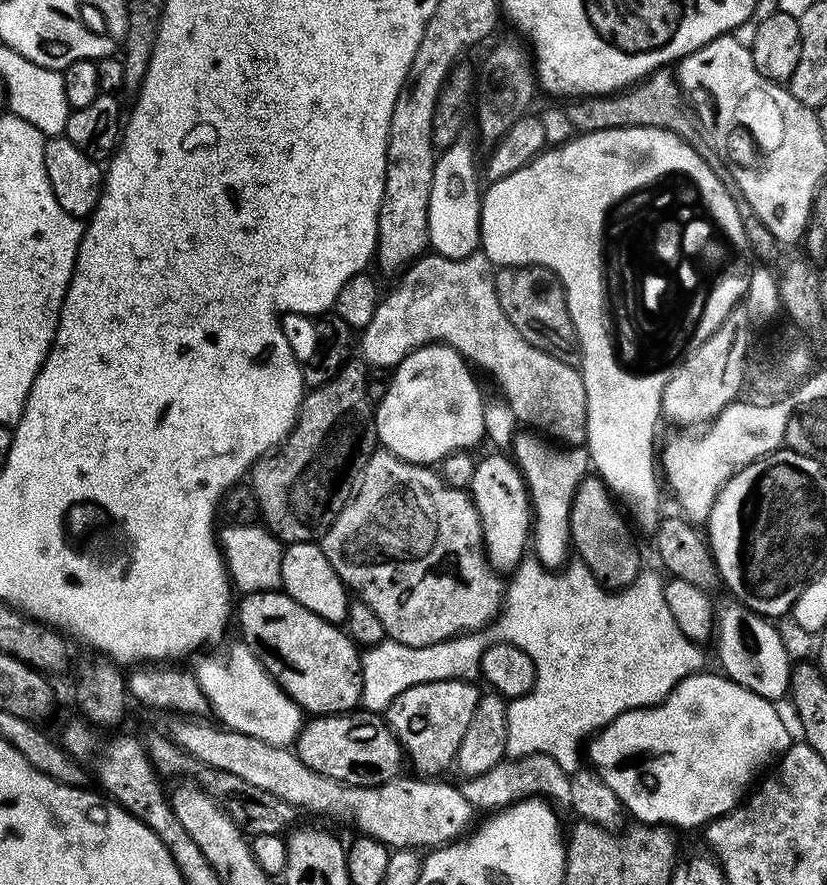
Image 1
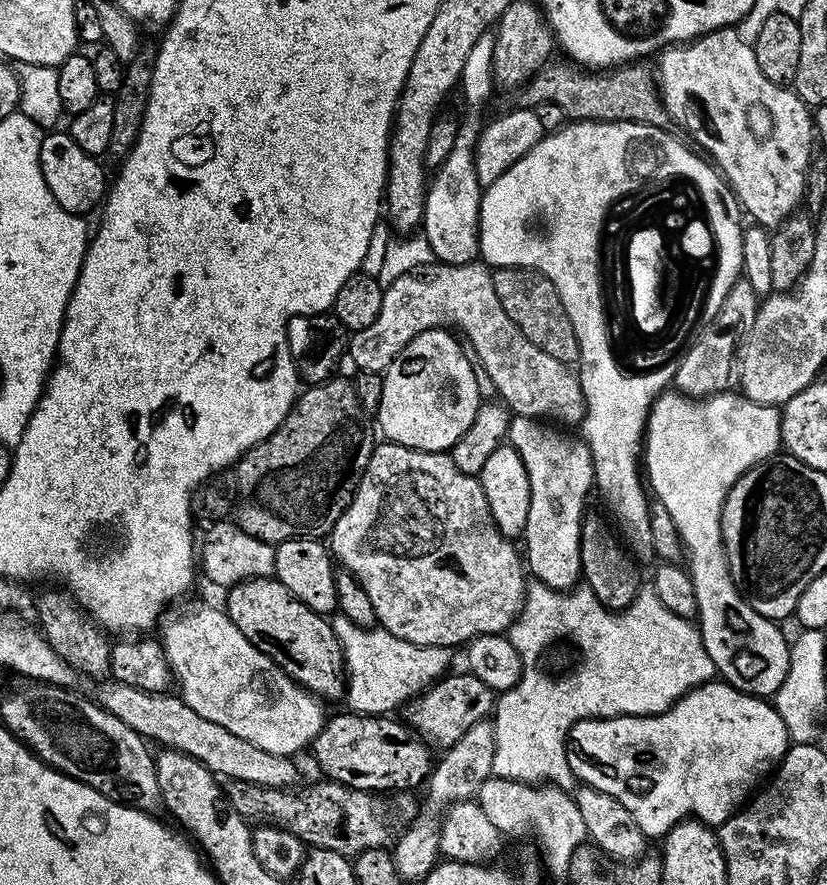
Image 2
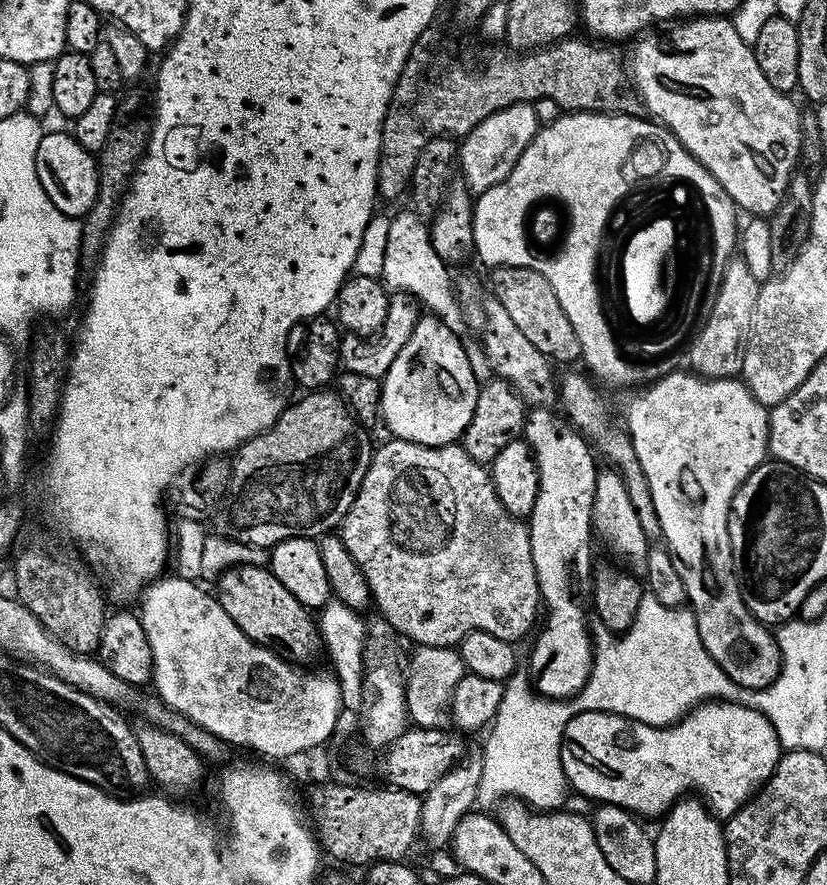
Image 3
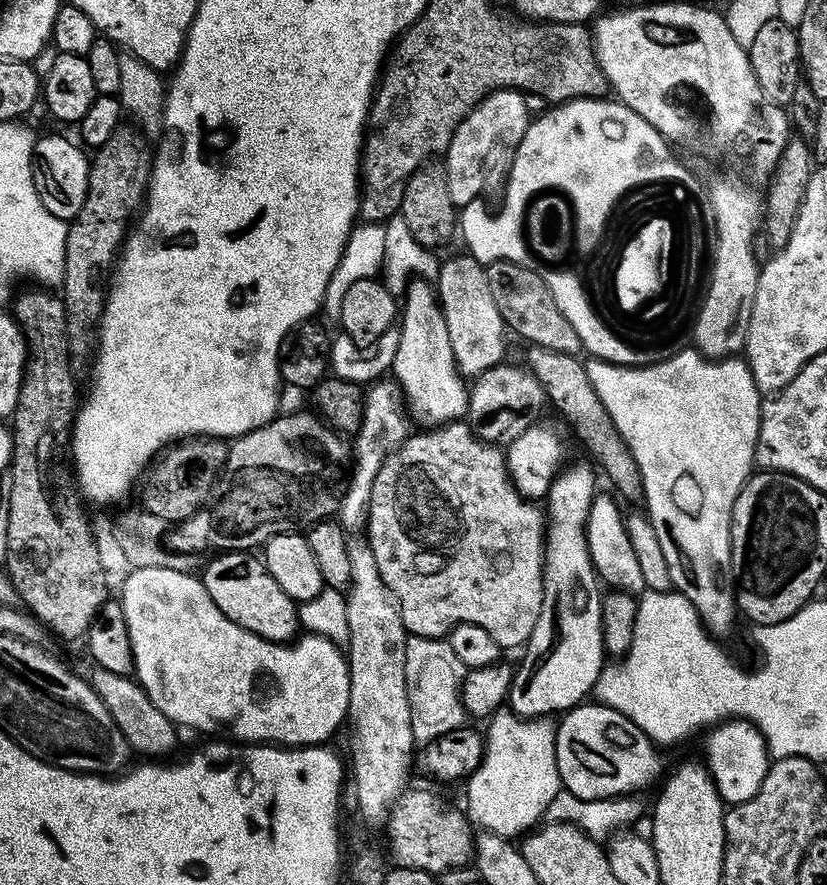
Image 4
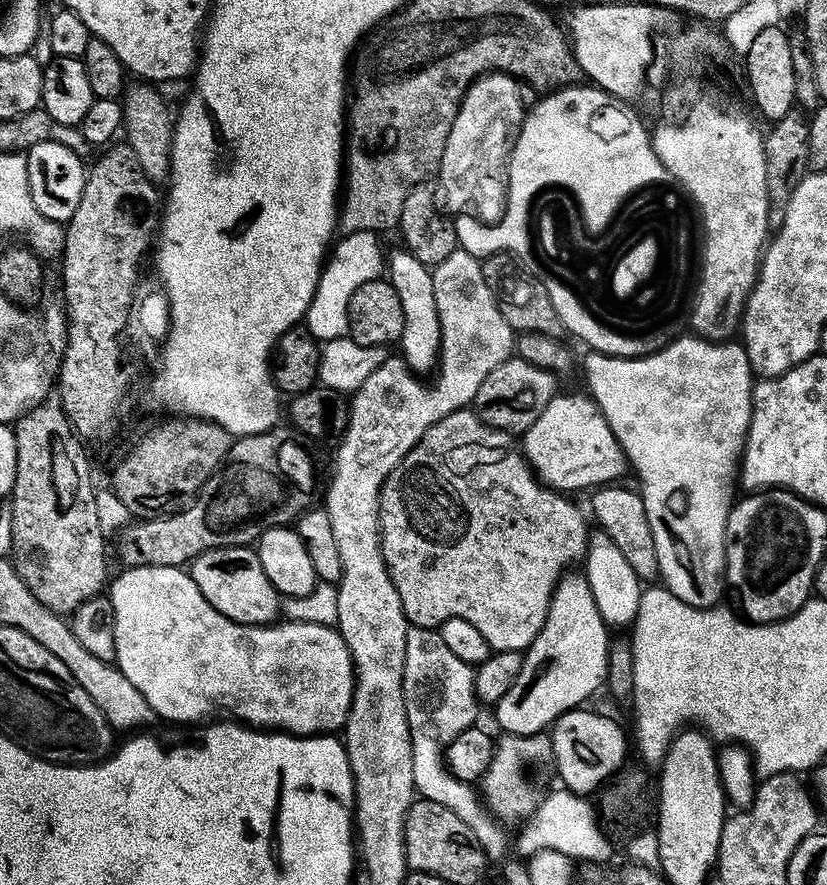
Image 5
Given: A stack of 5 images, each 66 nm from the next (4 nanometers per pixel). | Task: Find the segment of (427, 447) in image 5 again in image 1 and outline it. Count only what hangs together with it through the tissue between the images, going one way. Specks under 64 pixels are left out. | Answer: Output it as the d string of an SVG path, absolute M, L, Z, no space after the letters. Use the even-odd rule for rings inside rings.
M383 446L377 447L376 451L370 454L366 466L360 471L360 478L356 481L352 497L346 502L346 506L338 514L338 518L334 518L330 530L326 530L326 534L319 541L319 545L326 554L326 558L330 558L330 566L334 566L338 578L342 578L342 582L349 593L354 594L355 599L366 602L366 606L370 606L370 610L374 610L374 614L378 614L378 618L384 627L385 637L406 646L430 646L469 630L487 629L488 625L499 616L506 597L505 581L503 579L500 581L496 577L499 576L497 569L492 567L487 554L484 553L482 522L471 495L465 489L450 487L440 477L440 473L435 467L406 462L392 452L387 452Z

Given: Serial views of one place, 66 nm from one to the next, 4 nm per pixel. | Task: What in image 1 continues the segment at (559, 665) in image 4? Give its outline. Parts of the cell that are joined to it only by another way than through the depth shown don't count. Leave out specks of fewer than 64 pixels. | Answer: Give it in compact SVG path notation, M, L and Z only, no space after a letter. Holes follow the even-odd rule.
M520 430L512 437L510 450L524 475L533 507L532 548L536 550L535 557L545 568L559 569L570 556L569 514L574 494L591 467L587 449L582 446L562 447L537 433Z

